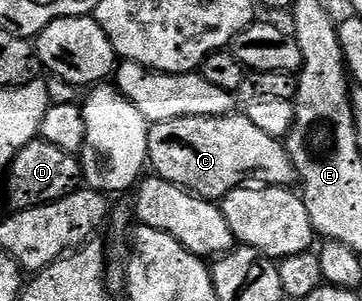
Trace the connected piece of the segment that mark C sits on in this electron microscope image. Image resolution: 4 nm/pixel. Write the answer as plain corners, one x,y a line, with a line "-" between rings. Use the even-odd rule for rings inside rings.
235,111
226,117
185,117
171,121
155,121
148,135
148,165
159,177
182,189
189,189
208,201
221,202
234,189
243,187
290,187
298,181
298,172
285,144
279,138
260,131
249,115

